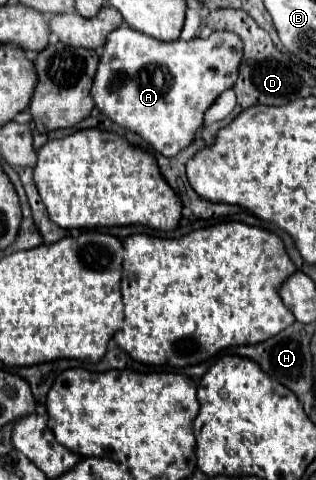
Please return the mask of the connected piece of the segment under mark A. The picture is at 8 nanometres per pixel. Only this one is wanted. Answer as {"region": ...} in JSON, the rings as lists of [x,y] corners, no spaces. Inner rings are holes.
{"region":[[[123,23],[101,49],[91,95],[101,115],[139,135],[155,153],[173,157],[191,143],[209,105],[233,87],[241,55],[243,43],[231,31],[215,31],[207,39],[163,43]]]}

